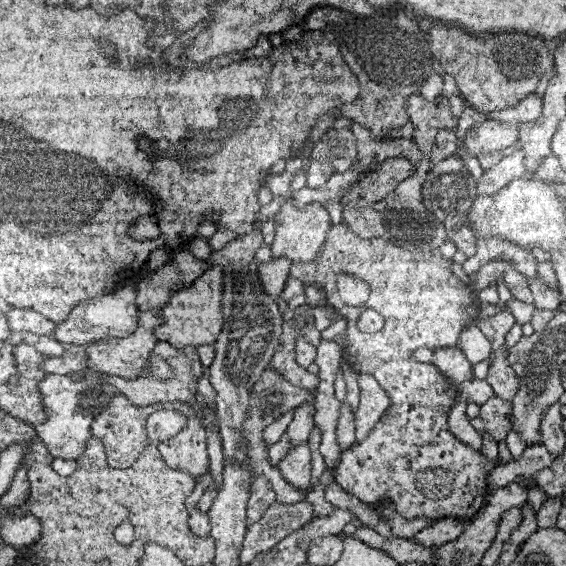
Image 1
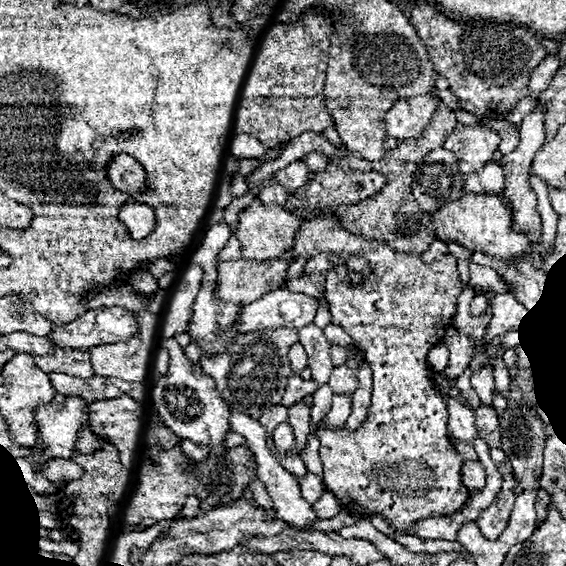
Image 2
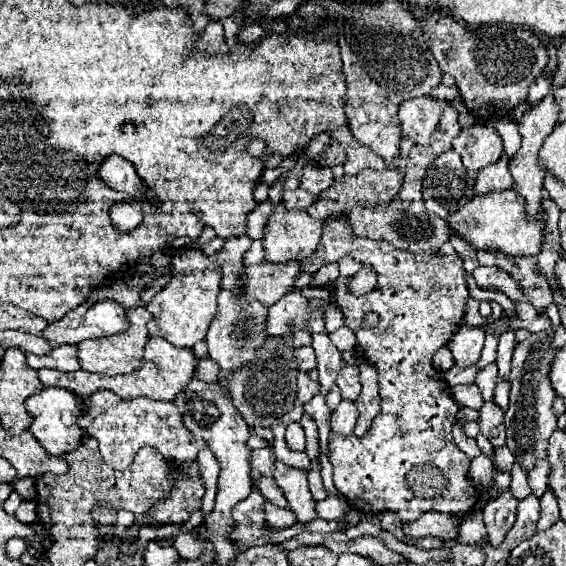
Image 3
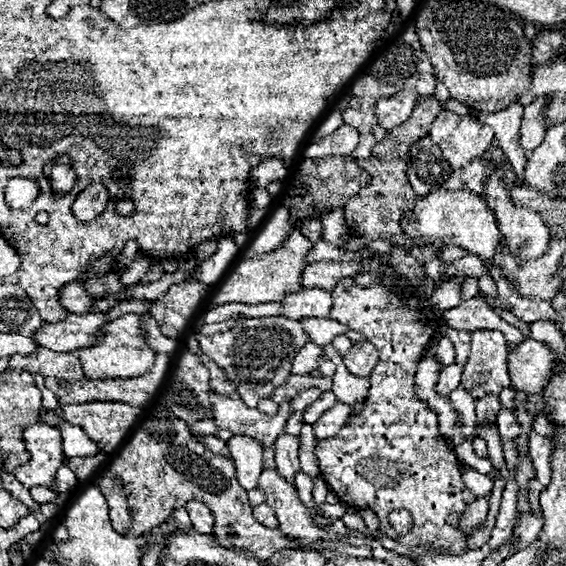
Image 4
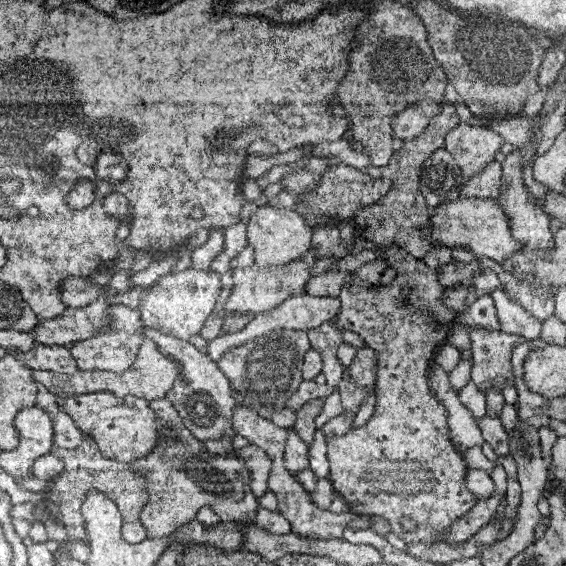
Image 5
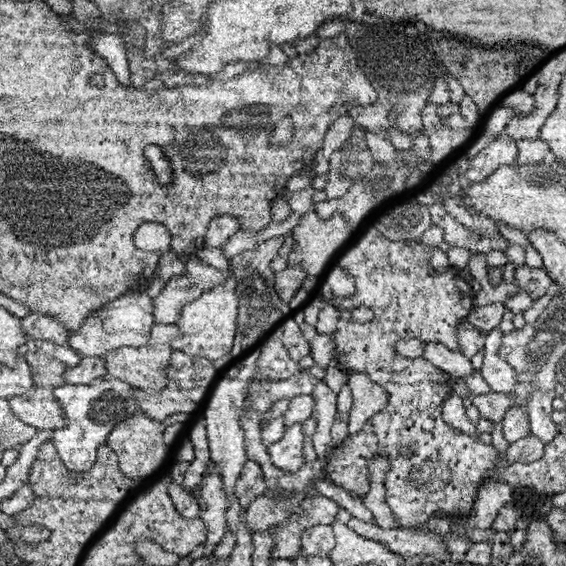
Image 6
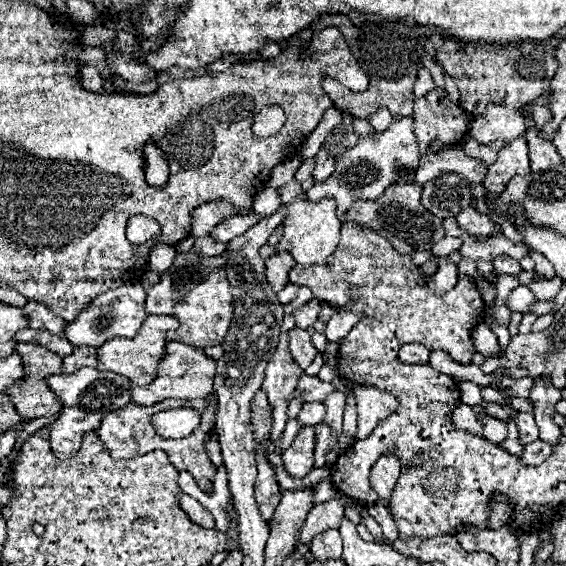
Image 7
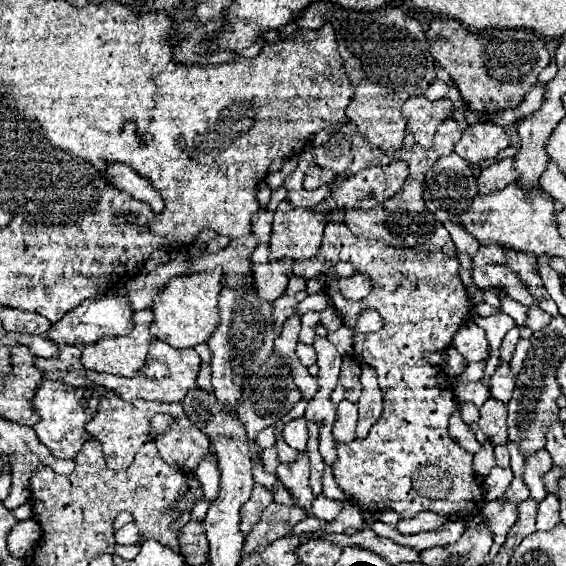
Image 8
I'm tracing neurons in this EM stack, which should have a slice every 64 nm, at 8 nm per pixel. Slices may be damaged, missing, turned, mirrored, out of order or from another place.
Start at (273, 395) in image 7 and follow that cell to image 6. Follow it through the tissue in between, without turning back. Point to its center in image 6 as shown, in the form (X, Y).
(275, 364)

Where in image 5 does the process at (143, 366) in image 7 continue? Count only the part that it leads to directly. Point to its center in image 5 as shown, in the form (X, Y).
(115, 349)

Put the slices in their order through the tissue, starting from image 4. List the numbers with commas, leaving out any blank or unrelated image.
4, 5, 2, 3, 8, 1, 6, 7

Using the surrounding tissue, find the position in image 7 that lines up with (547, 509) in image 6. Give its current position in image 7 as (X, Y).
(554, 515)

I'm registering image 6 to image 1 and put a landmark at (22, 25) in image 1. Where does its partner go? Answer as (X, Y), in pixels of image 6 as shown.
(26, 29)

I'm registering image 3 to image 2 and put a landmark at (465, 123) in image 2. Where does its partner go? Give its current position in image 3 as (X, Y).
(470, 124)

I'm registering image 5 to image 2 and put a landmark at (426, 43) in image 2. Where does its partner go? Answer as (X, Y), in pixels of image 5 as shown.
(434, 45)

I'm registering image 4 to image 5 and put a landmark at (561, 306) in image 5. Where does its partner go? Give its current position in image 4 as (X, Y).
(556, 302)

